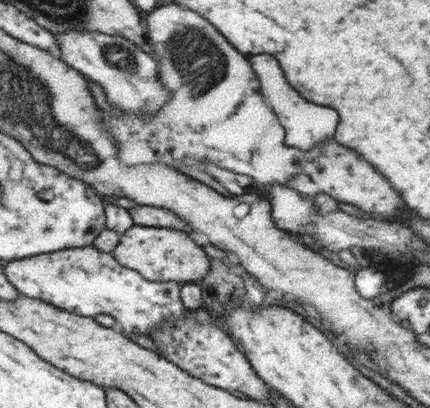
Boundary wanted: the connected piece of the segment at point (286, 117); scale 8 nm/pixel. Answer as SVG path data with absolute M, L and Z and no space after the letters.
M249 55L248 59L258 77L264 102L277 114L280 124L284 127L286 146L308 152L312 148L320 148L322 141L334 139L336 124L338 124L336 110L304 100L302 95L284 78L284 72L274 56Z

